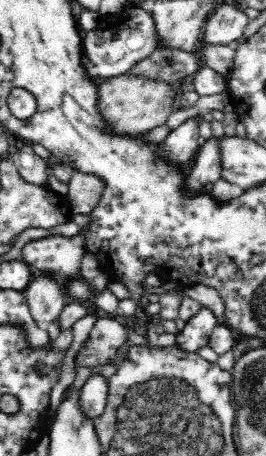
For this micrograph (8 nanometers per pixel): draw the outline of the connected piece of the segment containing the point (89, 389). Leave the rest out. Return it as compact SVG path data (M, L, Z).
M101 374L90 377L77 392L76 407L92 421L97 419L106 406L106 379Z

